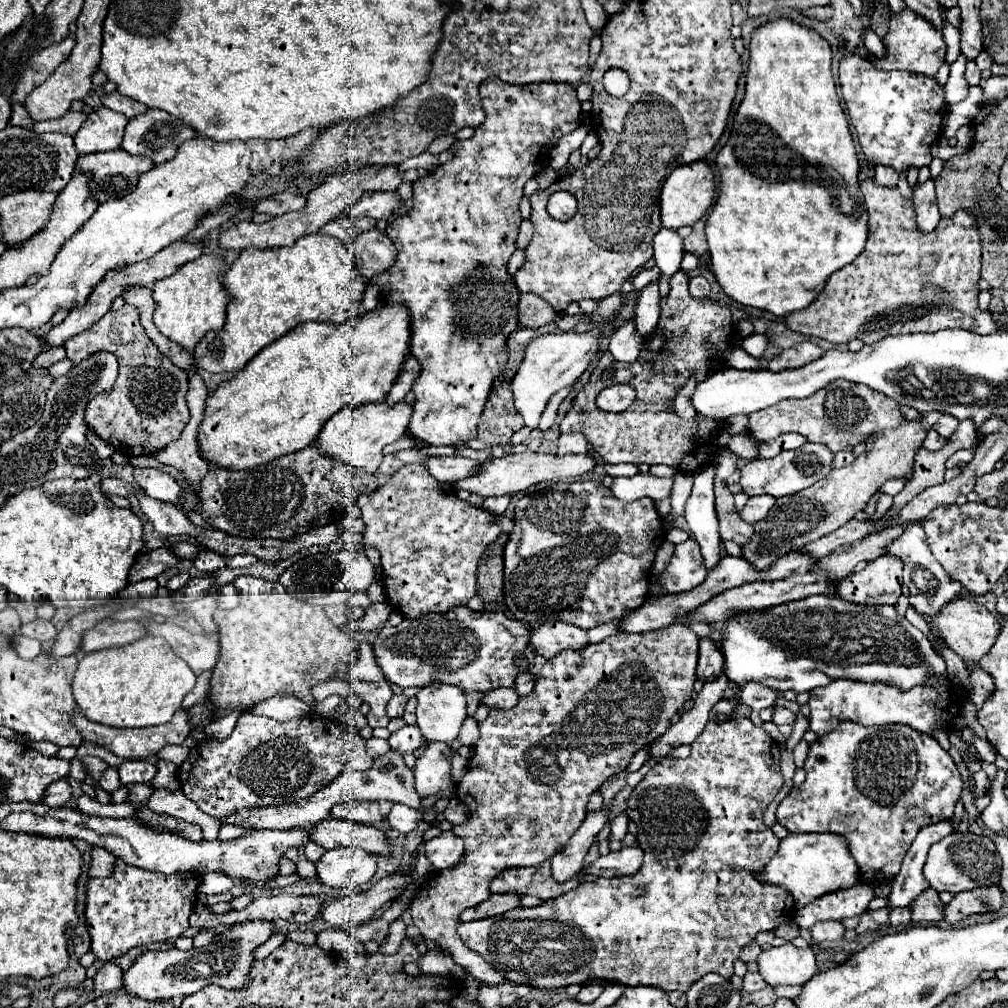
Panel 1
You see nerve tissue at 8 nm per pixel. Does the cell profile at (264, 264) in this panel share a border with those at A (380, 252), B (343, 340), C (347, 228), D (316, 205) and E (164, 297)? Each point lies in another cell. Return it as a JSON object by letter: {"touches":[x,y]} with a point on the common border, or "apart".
{"A":{"touches":[356,266]},"B":{"touches":[292,330]},"C":{"touches":[337,240]},"D":{"touches":[280,246]},"E":{"touches":[225,311]}}

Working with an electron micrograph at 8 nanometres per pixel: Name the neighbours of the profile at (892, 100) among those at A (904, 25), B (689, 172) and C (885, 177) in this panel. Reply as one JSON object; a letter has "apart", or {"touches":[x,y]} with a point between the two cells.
{"A":{"touches":[897,69]},"B":"apart","C":{"touches":[890,168]}}

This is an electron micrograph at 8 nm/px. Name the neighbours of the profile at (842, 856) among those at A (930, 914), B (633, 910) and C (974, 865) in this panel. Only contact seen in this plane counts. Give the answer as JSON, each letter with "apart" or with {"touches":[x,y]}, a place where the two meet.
{"A":"apart","B":{"touches":[772,882]},"C":"apart"}

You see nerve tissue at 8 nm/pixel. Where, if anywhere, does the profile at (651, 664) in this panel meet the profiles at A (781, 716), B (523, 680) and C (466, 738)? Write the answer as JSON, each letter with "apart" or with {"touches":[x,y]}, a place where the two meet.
{"A":"apart","B":{"touches":[532,690]},"C":{"touches":[479,735]}}

